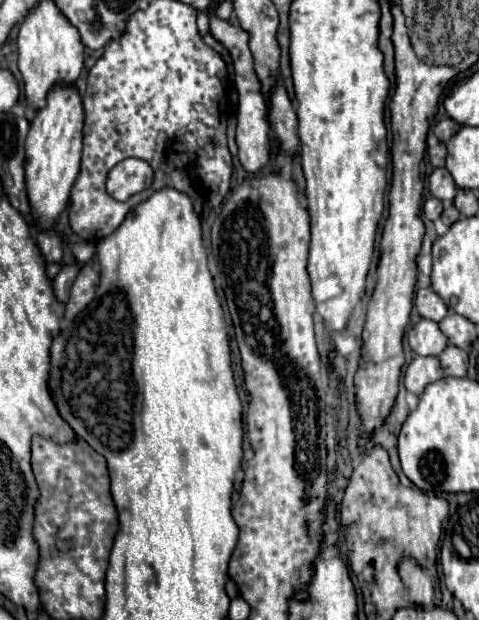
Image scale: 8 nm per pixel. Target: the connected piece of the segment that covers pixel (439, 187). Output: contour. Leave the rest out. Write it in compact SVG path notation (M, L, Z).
M445 167L435 169L431 173L431 177L429 177L429 191L439 201L453 201L455 193L457 193L457 185L453 183L453 177L449 175L449 171Z

